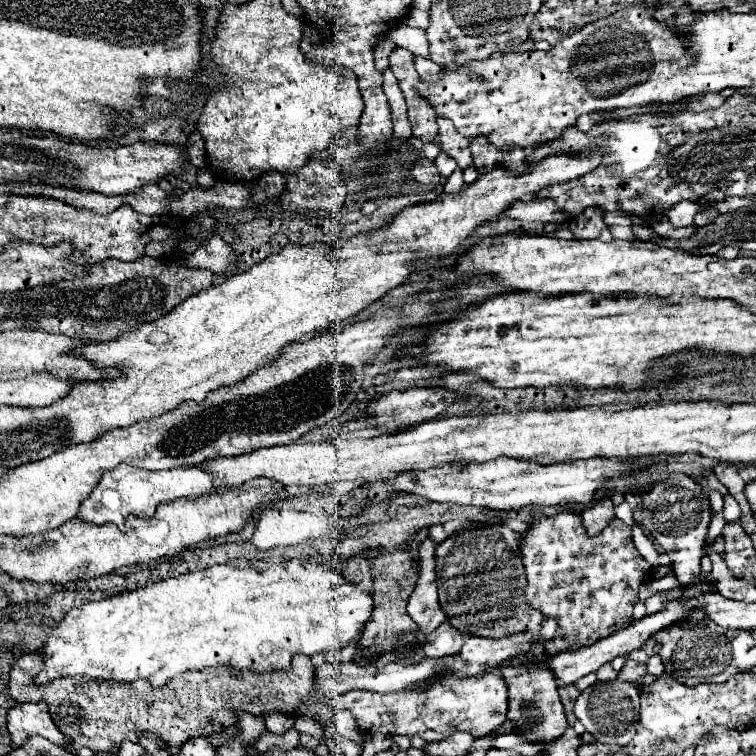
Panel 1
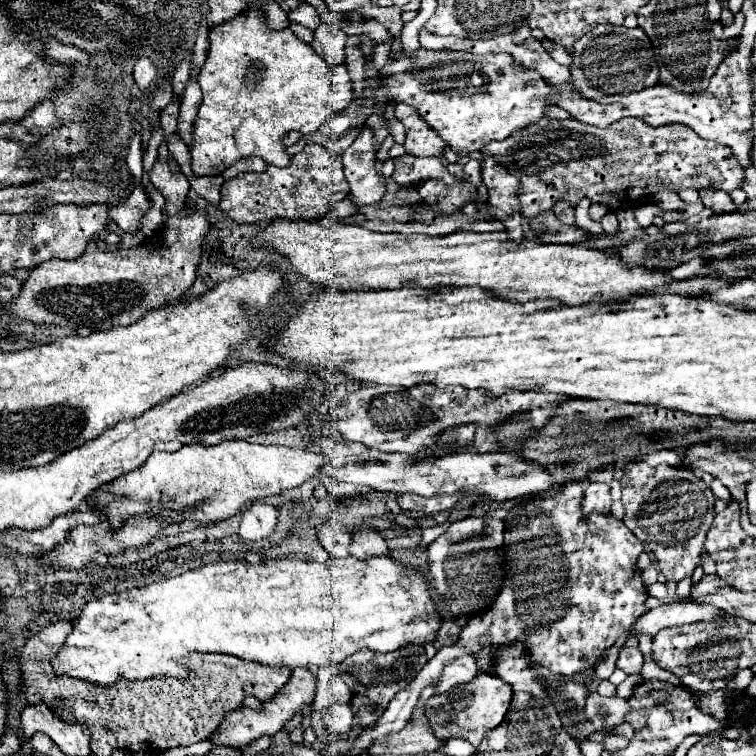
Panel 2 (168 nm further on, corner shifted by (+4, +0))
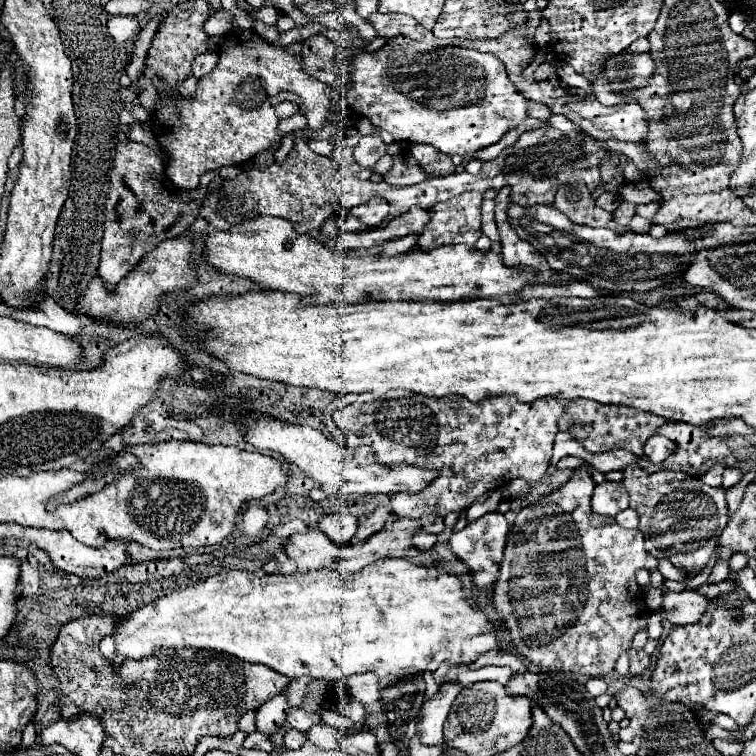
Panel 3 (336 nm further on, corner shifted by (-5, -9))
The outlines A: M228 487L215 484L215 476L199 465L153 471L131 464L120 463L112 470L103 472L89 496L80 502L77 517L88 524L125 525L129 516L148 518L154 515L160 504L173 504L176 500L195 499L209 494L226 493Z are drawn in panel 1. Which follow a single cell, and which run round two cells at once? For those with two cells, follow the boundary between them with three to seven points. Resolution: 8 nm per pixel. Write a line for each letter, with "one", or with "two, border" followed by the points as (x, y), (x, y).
A: one

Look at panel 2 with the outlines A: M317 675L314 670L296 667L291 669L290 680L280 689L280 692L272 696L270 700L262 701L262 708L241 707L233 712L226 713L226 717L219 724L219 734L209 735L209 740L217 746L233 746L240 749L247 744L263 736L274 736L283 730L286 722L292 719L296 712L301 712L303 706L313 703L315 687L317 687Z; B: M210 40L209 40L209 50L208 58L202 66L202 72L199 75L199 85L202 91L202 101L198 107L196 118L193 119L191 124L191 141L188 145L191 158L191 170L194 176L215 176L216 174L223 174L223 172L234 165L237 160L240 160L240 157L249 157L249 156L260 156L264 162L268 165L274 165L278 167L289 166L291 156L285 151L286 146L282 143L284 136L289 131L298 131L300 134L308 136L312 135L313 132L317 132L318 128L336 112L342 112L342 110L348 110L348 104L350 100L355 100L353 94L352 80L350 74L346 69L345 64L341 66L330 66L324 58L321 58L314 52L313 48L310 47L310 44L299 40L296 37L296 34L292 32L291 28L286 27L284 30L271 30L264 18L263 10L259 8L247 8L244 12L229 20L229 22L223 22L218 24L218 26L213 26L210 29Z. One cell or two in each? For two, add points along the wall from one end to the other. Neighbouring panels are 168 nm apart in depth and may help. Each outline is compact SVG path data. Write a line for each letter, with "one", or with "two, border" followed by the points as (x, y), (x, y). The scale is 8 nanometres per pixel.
A: one
B: one

